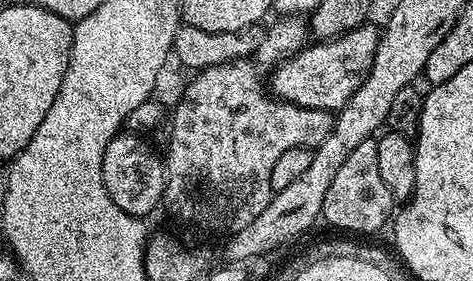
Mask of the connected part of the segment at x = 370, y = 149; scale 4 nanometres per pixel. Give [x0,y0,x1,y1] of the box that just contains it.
[321,138,396,237]

